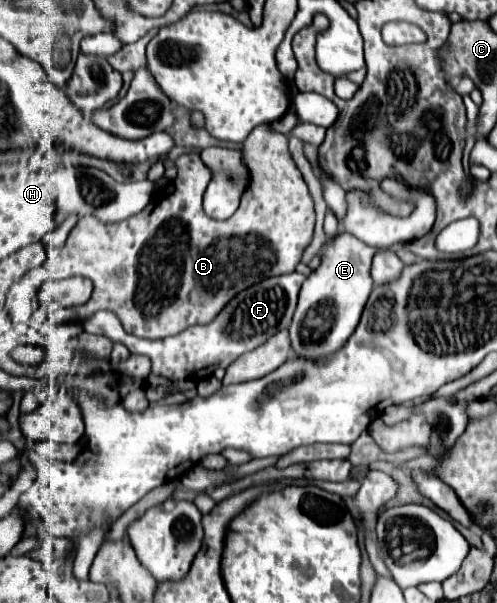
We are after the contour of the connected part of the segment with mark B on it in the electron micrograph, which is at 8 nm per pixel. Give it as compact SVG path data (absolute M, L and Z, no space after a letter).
M271 125L255 127L245 139L243 161L247 161L247 167L251 169L251 189L243 193L239 209L227 221L211 219L203 211L201 201L205 193L205 181L211 179L211 171L203 165L199 153L195 151L181 155L176 160L179 173L173 183L157 189L143 213L131 215L117 223L103 223L95 215L81 217L71 231L71 237L75 239L67 241L75 247L71 251L63 249L63 279L71 275L89 277L95 289L85 305L75 307L77 319L83 321L99 309L109 309L121 319L127 333L143 339L165 339L185 331L187 327L211 323L221 309L247 287L269 277L293 273L301 263L305 247L313 239L315 211L309 189L289 155L287 137L273 131Z

